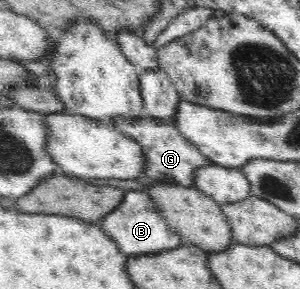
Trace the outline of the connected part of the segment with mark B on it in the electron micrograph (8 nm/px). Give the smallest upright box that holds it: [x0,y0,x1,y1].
[101,191,182,257]

